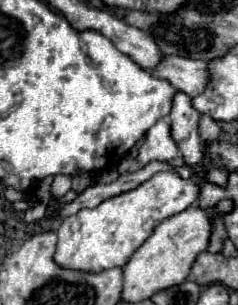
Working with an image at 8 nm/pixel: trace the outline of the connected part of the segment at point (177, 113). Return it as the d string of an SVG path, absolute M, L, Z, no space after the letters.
M176 93L172 113L170 113L170 123L172 123L172 137L176 139L184 161L188 167L196 163L206 163L206 143L198 135L198 119L200 113L192 107L192 99L184 93Z

